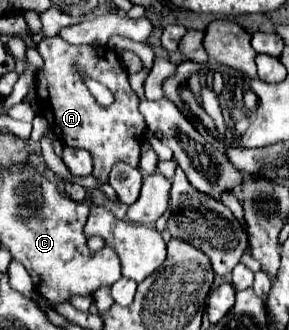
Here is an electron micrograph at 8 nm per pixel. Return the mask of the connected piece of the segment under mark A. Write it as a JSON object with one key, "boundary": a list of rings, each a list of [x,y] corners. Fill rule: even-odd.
{"boundary":[[[43,38],[37,44],[39,54],[45,64],[37,72],[37,96],[43,108],[43,114],[51,122],[51,130],[73,148],[85,148],[93,154],[93,174],[107,182],[111,166],[117,162],[127,162],[137,168],[139,164],[139,146],[145,132],[145,120],[137,108],[137,94],[129,86],[127,72],[119,64],[119,56],[105,48],[105,54],[99,52],[97,46],[73,46],[63,38]],[[79,64],[91,78],[103,78],[103,84],[113,92],[115,100],[111,106],[103,108],[91,96],[89,88],[81,82],[73,66]]]}

